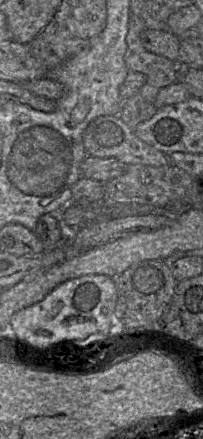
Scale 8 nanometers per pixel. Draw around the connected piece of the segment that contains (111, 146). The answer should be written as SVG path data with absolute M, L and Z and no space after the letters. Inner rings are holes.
M105 115L94 119L83 133L83 145L88 156L115 158L126 165L143 164L161 167L170 164L169 156L138 138L119 115Z

